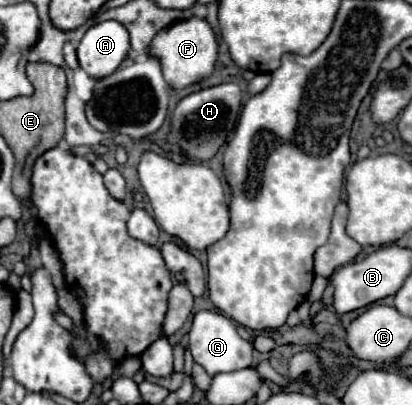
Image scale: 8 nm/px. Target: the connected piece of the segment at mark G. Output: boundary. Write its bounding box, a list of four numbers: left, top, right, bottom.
[189,311,253,377]

